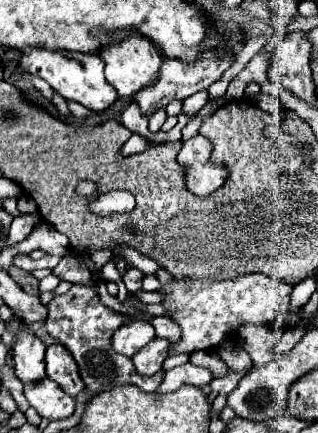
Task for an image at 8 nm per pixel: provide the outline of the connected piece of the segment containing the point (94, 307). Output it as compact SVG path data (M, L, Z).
M73 284L69 288L69 292L55 296L49 302L49 314L45 320L45 328L47 328L49 336L59 340L59 344L63 344L75 358L75 362L79 366L81 380L89 394L107 392L117 384L119 386L133 384L143 392L153 392L153 388L163 379L165 371L162 369L152 377L139 376L135 372L131 358L111 350L111 336L123 324L127 324L127 320L121 314L103 306L99 300L99 294L93 288L87 288L81 284Z

